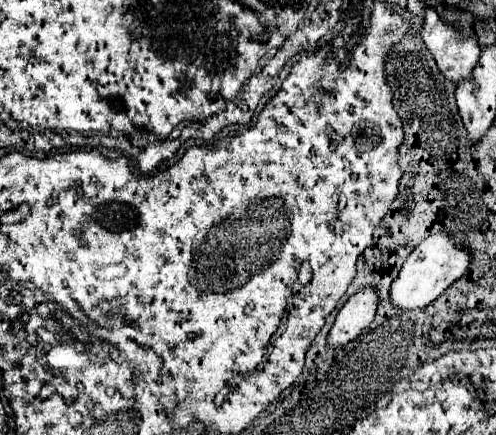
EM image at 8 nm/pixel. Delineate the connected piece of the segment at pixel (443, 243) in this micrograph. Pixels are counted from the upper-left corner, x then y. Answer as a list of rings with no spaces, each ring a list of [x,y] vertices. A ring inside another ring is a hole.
[[[430,235],[424,239],[404,261],[400,273],[392,281],[390,287],[390,303],[400,309],[424,309],[436,297],[440,297],[456,279],[460,279],[470,265],[470,253],[454,245],[454,241],[444,235]]]

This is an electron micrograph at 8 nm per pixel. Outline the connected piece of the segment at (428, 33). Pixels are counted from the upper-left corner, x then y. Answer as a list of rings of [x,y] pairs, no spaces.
[[[416,3],[416,9],[418,15],[422,15],[420,37],[436,59],[440,73],[454,83],[470,79],[480,57],[478,41],[462,39],[452,27],[446,27],[442,21],[438,21],[438,15],[422,3]]]

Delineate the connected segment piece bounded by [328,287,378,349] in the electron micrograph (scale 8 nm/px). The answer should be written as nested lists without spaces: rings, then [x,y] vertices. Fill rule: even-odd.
[[[370,287],[360,289],[356,295],[352,295],[336,315],[336,323],[328,335],[328,347],[336,349],[354,341],[360,331],[372,323],[376,305],[378,297],[376,291]]]

